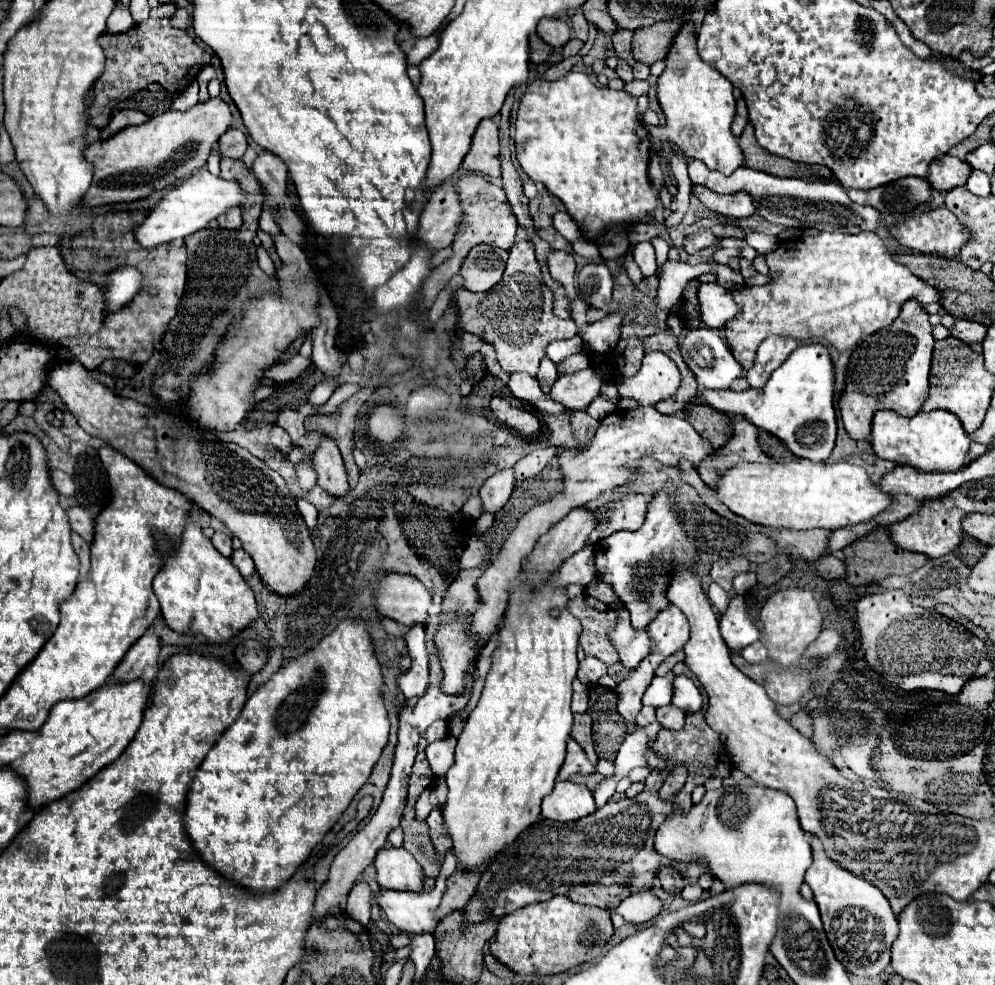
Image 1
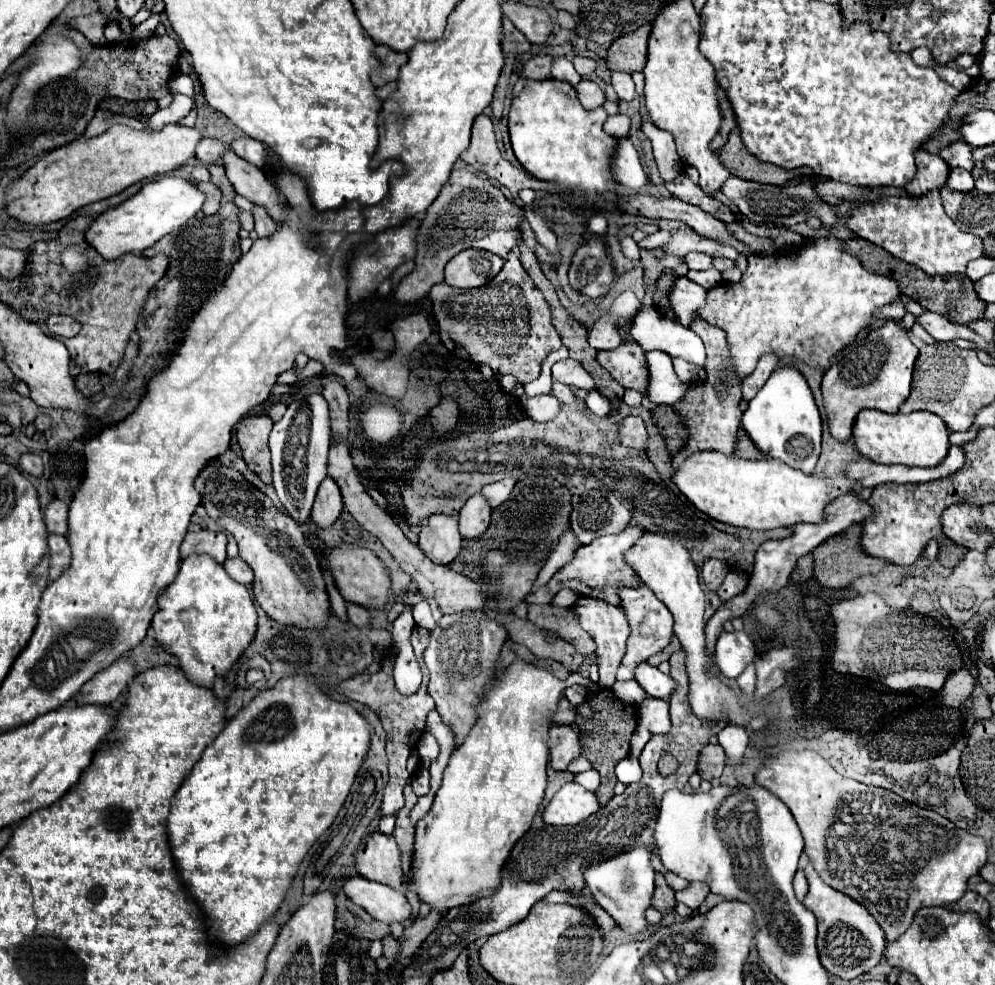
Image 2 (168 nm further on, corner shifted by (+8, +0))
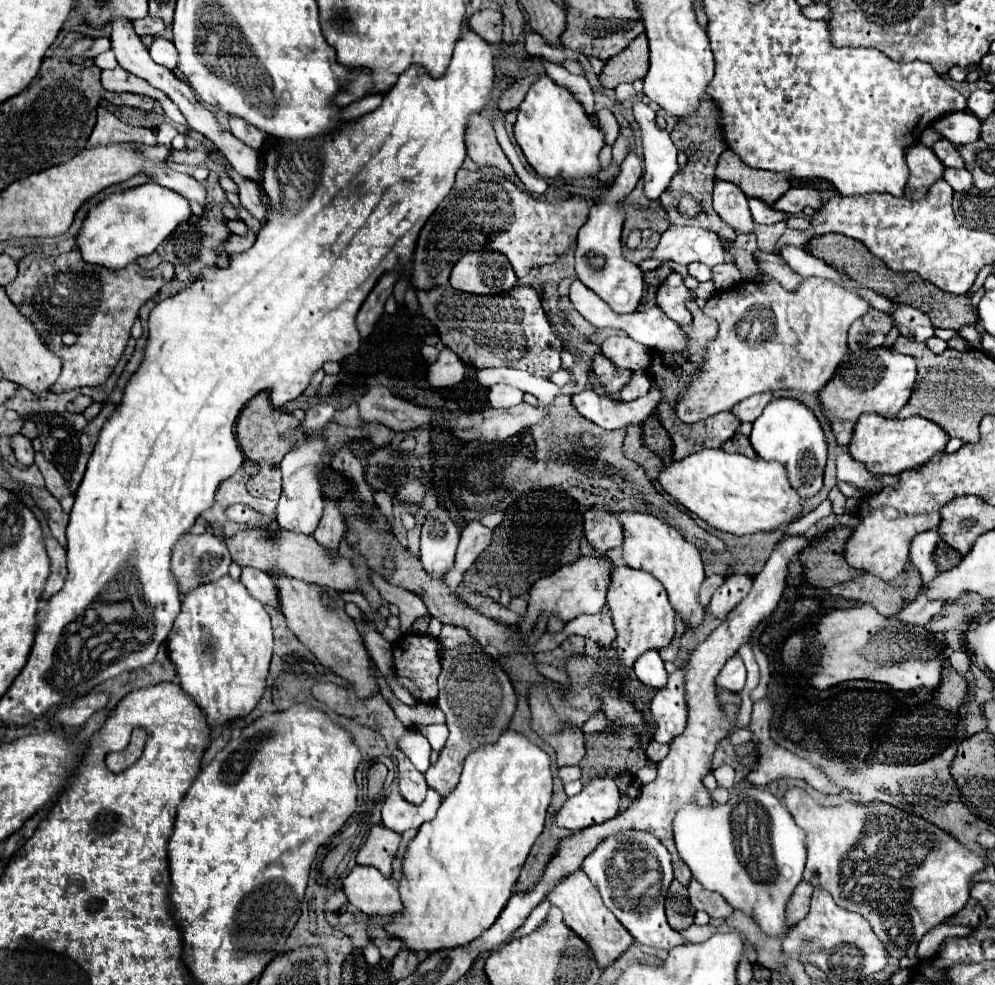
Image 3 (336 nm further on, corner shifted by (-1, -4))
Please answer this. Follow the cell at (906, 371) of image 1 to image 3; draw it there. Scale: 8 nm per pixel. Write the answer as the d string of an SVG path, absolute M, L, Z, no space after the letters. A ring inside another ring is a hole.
M884 346L848 354L836 368L834 378L818 392L820 406L830 422L838 446L846 446L850 442L854 424L858 416L864 412L872 412L884 418L896 418L896 414L912 394L914 380L916 380L916 360L912 360L912 356L892 352L890 348Z

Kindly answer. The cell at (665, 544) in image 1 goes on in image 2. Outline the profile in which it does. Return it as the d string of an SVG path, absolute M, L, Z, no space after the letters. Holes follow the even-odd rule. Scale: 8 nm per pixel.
M629 526L627 530L619 532L619 534L613 534L613 536L601 536L601 538L595 538L591 544L587 546L581 546L577 552L575 552L575 558L565 564L551 580L549 580L549 590L553 594L557 594L563 586L565 588L571 588L575 592L579 592L581 596L589 596L589 598L599 598L607 604L613 604L613 606L621 606L621 600L619 600L619 588L621 586L629 586L629 588L637 588L641 584L637 572L633 572L633 568L627 564L625 560L625 550L629 550L641 536L645 534L645 528L643 526Z

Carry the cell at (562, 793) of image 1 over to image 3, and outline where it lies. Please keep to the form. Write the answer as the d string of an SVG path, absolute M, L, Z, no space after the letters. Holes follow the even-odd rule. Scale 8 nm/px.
M610 776L592 778L580 794L566 800L558 810L556 822L560 828L584 830L614 818L620 808L620 792Z

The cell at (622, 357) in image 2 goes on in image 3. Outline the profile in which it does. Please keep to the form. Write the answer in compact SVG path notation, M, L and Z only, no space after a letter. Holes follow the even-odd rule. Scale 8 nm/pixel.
M594 354L592 362L590 362L590 372L598 378L598 384L612 396L618 396L620 386L624 386L630 380L630 372L616 368L606 356L602 354Z

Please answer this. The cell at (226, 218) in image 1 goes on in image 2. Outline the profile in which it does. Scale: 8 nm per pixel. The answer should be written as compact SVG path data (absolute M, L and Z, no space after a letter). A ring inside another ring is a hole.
M197 182L197 184L199 188L203 188L203 192L207 192L207 204L203 204L203 214L205 216L217 214L221 208L221 190L211 182Z

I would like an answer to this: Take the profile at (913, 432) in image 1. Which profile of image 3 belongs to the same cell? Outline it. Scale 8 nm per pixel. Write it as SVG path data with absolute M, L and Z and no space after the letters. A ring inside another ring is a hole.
M862 414L854 426L848 452L854 460L862 462L872 474L902 474L908 468L926 464L934 454L942 452L948 444L948 434L930 420L924 418L906 418L906 420L888 420L876 414Z

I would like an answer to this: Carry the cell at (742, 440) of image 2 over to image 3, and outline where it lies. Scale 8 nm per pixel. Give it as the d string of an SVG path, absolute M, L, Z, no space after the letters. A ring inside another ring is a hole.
M736 432L736 434L728 440L728 444L724 444L722 448L724 448L726 452L738 452L738 454L744 454L744 456L748 456L748 458L758 458L756 452L754 452L754 448L750 446L750 440L748 440L746 436L742 436L740 432Z

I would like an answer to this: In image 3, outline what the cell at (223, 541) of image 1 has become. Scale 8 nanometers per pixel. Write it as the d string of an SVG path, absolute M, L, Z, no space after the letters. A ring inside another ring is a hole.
M186 534L182 536L176 546L172 548L172 574L174 580L178 582L180 594L186 594L202 584L208 582L216 582L220 576L228 574L228 566L230 566L230 552L228 548L224 548L224 540L214 536L214 534L202 534L202 536L194 536L194 534Z

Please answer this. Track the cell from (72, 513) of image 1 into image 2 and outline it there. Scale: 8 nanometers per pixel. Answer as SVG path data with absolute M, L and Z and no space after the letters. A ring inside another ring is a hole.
M53 500L45 510L45 524L49 532L67 534L69 530L69 506L61 500Z

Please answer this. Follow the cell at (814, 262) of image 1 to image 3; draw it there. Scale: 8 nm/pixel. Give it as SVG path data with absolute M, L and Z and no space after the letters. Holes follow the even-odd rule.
M806 278L798 292L788 292L776 284L776 280L768 284L758 282L742 282L730 290L716 292L704 306L704 314L716 318L718 336L706 344L706 354L702 358L700 368L692 376L690 386L676 398L676 416L684 424L700 422L716 412L732 410L734 404L760 394L760 392L776 392L776 390L800 390L800 392L820 392L824 384L834 376L836 366L842 362L848 344L848 328L856 318L862 318L868 312L870 304L858 296L854 290L846 290L836 286L824 278Z

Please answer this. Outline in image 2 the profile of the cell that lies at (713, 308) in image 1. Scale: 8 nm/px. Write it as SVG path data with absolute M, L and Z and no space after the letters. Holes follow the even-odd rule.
M681 276L677 278L675 288L669 294L669 300L675 314L679 316L679 322L683 326L689 326L699 316L703 304L707 304L707 290L689 280L687 276Z

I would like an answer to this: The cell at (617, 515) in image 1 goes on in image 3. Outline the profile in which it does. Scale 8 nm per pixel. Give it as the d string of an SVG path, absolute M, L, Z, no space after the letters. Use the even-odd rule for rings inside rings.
M590 508L584 514L584 534L596 552L606 554L612 548L622 546L622 528L616 516L604 508Z

